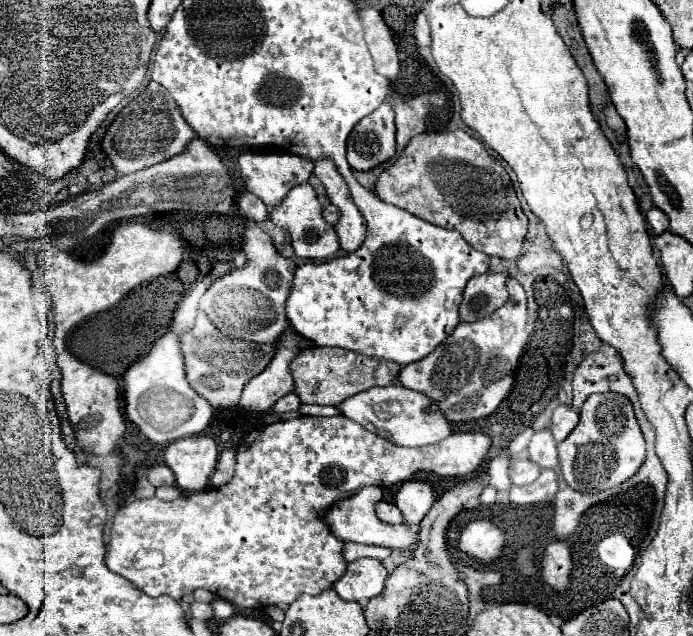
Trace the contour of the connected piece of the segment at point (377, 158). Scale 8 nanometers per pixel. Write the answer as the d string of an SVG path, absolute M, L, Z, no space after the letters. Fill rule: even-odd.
M388 96L376 112L368 114L348 136L346 158L352 170L370 170L396 154L394 108Z

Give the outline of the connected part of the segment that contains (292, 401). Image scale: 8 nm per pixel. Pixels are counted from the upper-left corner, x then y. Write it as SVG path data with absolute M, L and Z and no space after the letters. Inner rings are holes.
M290 392L290 394L282 396L282 398L276 402L274 410L276 410L276 412L294 412L298 406L300 406L300 398L296 398L296 392Z

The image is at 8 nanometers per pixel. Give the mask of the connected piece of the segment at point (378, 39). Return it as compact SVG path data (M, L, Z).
M362 8L360 22L364 26L366 44L374 58L376 72L386 76L388 80L396 80L400 74L400 60L398 60L398 50L390 28L382 20L380 12L374 8Z

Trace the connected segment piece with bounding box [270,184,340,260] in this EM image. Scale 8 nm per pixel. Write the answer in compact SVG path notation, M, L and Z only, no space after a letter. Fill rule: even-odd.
M300 184L288 192L288 196L270 210L270 220L278 226L284 228L290 238L292 238L292 248L298 258L306 260L328 260L338 252L338 236L332 224L322 220L322 206L318 202L316 190L310 184Z

